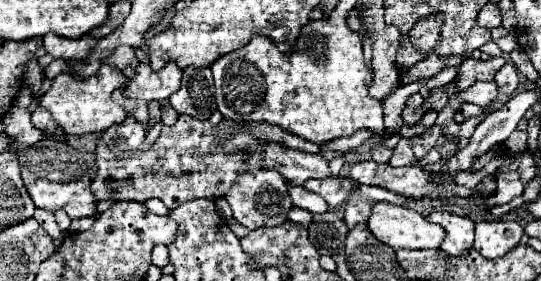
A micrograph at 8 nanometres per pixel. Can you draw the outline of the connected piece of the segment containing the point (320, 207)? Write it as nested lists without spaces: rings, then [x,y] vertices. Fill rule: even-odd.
[[[288,183],[288,195],[292,197],[292,203],[296,207],[308,209],[312,213],[326,213],[328,211],[328,205],[322,197],[318,197],[314,193],[308,193],[308,191],[302,191],[302,187],[296,187],[296,185]]]

